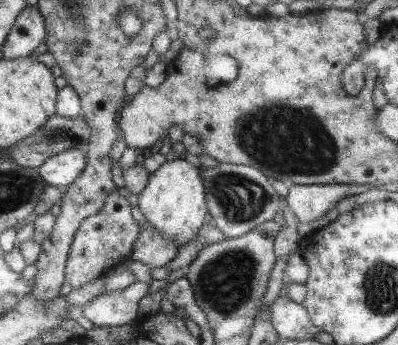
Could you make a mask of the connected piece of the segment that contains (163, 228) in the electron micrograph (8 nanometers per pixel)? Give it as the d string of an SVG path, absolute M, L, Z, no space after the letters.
M183 157L167 160L149 172L147 184L137 194L137 207L145 217L146 224L155 227L155 231L163 235L165 241L177 248L190 243L189 239L202 226L203 218L208 212L201 172L201 168L191 165Z

